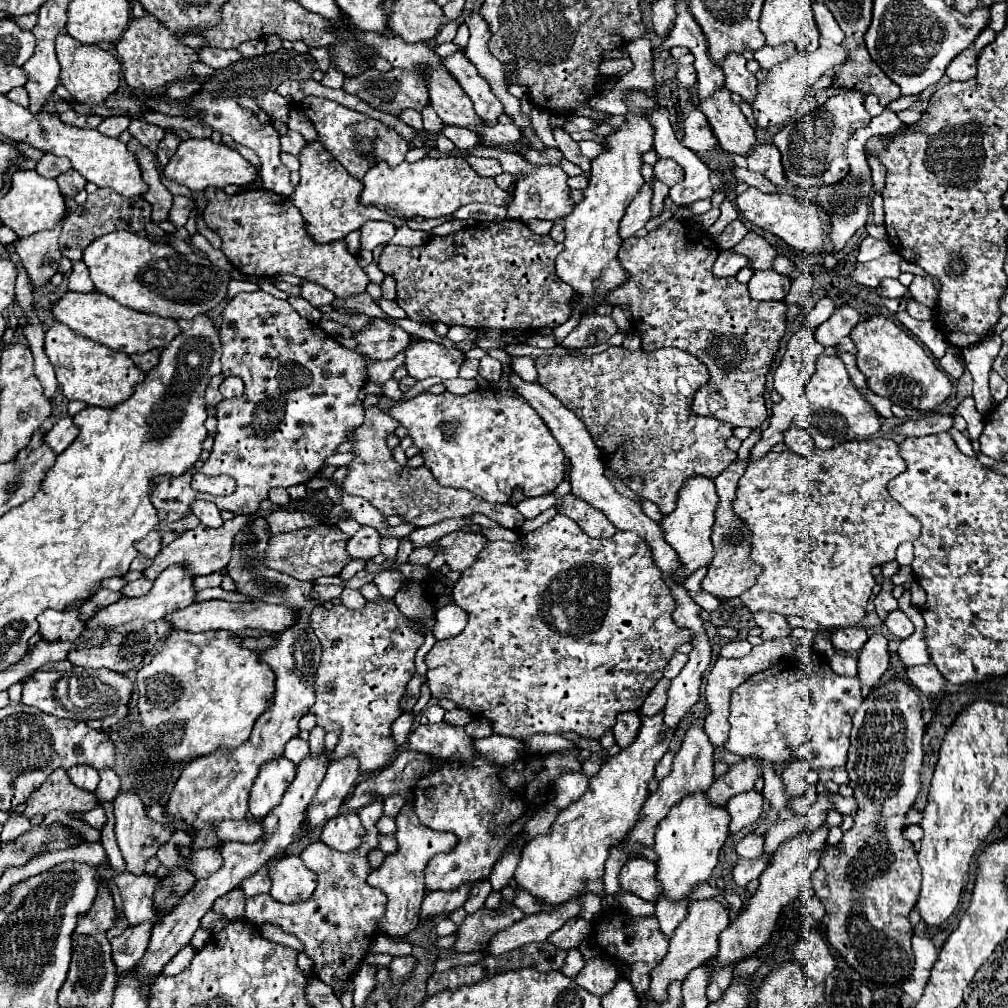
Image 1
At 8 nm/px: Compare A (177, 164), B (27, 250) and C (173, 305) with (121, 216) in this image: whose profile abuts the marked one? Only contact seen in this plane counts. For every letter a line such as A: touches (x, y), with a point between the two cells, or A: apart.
A: apart
B: touches (58, 239)
C: touches (103, 235)

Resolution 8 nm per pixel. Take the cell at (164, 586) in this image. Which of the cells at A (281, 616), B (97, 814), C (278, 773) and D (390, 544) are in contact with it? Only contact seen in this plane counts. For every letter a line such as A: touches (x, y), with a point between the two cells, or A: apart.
A: touches (179, 608)
B: apart
C: apart
D: apart

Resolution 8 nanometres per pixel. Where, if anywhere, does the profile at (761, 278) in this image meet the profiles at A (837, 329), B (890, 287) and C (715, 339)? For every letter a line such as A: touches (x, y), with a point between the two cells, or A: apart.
A: apart
B: apart
C: touches (761, 300)

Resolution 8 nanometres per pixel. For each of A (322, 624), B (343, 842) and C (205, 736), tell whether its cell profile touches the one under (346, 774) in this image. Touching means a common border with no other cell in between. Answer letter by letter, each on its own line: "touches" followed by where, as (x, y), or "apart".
A: touches (348, 757)
B: touches (329, 819)
C: apart

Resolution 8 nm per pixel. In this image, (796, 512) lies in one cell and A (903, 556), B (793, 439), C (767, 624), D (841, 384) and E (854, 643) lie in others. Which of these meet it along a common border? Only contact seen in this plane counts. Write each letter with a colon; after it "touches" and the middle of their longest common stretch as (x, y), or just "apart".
A: touches (899, 545)
B: touches (800, 453)
C: touches (771, 611)
D: touches (843, 442)
E: touches (845, 626)

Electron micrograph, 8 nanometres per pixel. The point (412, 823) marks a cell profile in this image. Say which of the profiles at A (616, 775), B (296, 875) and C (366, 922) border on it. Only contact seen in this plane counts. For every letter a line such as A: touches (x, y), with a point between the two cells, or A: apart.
A: apart
B: apart
C: touches (384, 896)

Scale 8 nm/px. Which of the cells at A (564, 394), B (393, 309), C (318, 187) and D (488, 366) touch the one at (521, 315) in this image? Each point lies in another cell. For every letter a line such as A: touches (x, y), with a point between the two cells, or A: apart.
A: apart
B: touches (400, 307)
C: touches (492, 220)
D: apart

